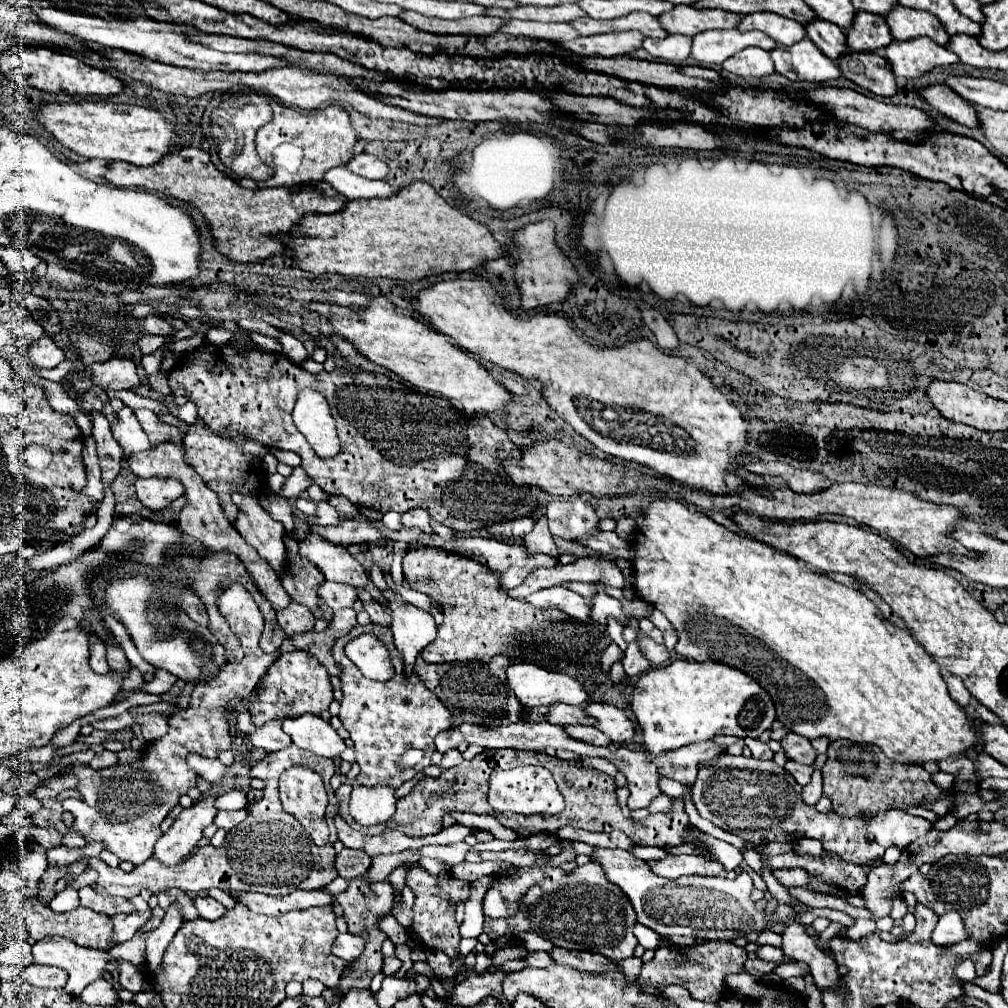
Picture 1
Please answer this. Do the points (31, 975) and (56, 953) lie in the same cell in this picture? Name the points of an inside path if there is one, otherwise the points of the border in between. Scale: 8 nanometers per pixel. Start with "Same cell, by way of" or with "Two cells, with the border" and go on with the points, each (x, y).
Two cells, with the border (41, 964), (54, 965), (55, 967), (61, 968), (63, 969), (63, 971), (66, 971), (68, 979), (64, 988)

